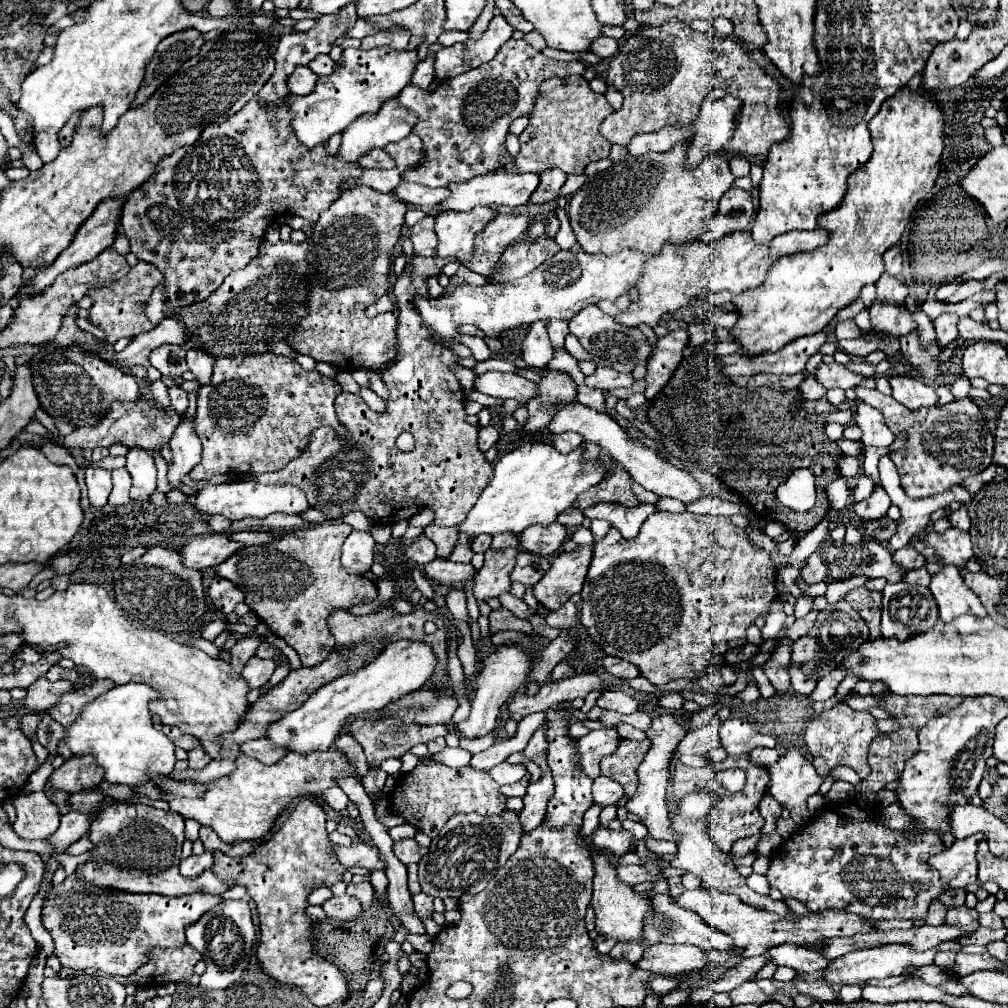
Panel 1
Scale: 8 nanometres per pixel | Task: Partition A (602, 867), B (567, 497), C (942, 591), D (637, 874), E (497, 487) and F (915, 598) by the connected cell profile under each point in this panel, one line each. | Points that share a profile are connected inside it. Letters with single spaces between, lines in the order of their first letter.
A
B E
C
D
F

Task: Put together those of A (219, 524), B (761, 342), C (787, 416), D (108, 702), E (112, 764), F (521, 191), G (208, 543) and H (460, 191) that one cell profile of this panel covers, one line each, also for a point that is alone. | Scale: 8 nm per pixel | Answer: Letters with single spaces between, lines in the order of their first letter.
A
B
C
D E
F H
G

